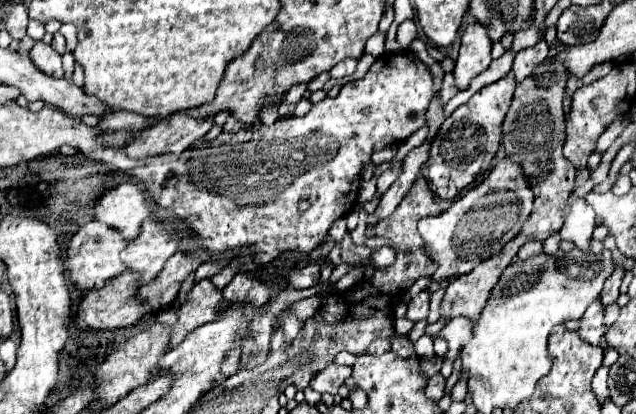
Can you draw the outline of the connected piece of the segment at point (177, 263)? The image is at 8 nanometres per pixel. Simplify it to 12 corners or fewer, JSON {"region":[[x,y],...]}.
{"region":[[176,251],[138,291],[152,309],[172,303],[200,259]]}

